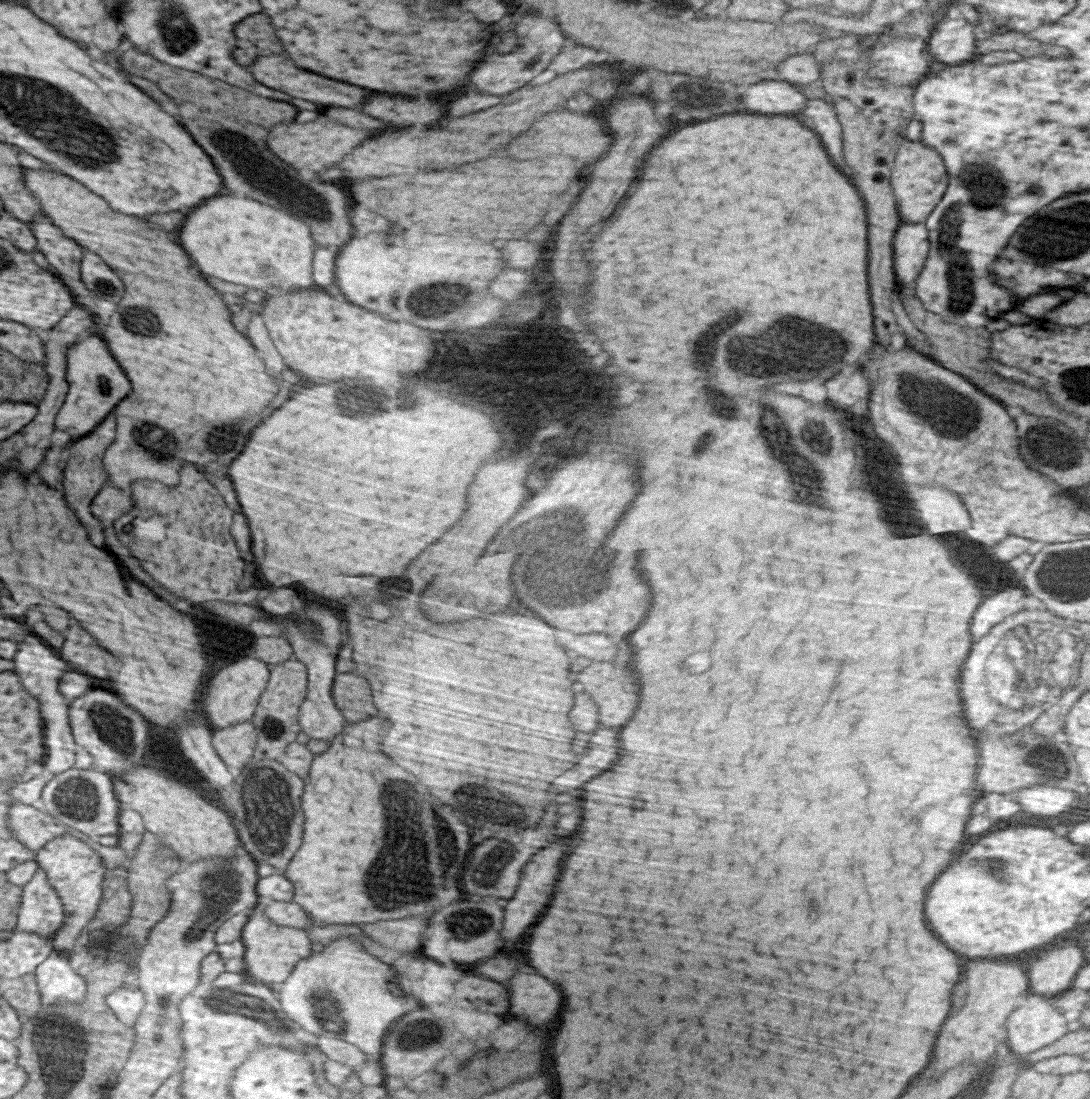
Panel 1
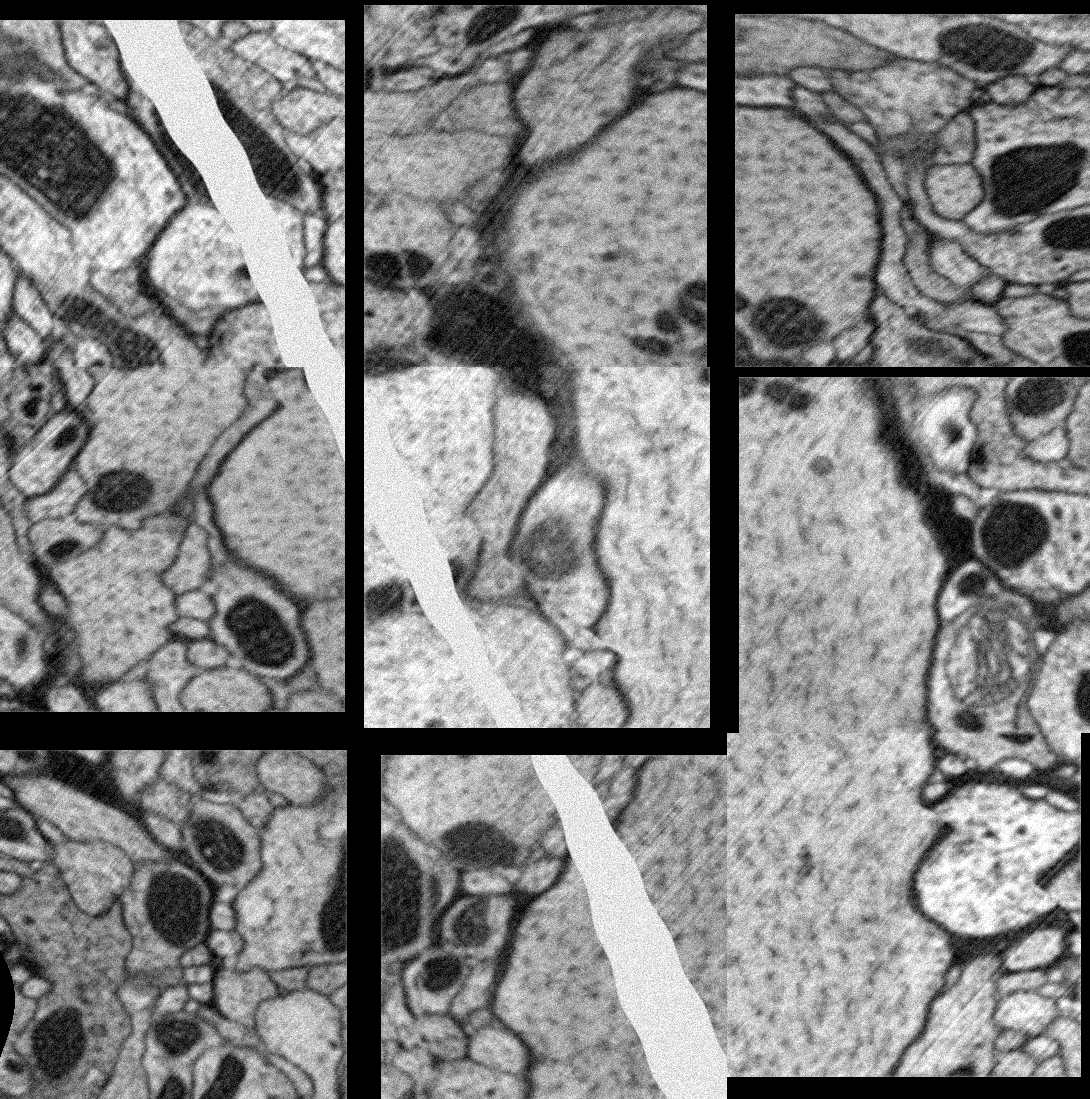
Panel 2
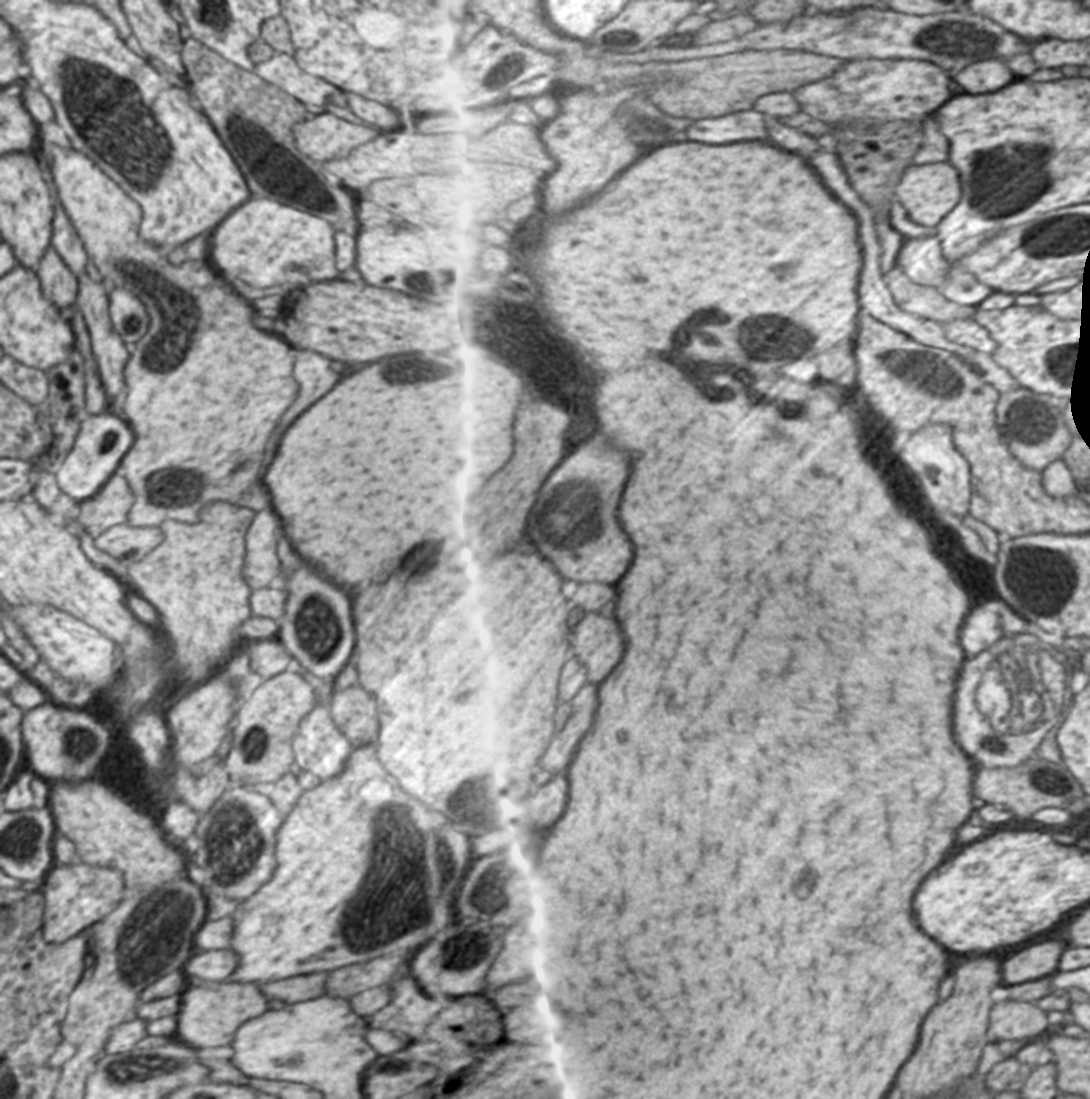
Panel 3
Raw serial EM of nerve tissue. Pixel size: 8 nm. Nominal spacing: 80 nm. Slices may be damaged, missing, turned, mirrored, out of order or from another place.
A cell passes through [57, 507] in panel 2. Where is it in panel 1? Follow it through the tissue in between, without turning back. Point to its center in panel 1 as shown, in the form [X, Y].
[85, 473]

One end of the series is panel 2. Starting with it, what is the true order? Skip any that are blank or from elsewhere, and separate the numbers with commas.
2, 3, 1

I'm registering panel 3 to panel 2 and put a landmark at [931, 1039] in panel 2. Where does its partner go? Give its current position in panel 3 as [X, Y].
[921, 1054]

